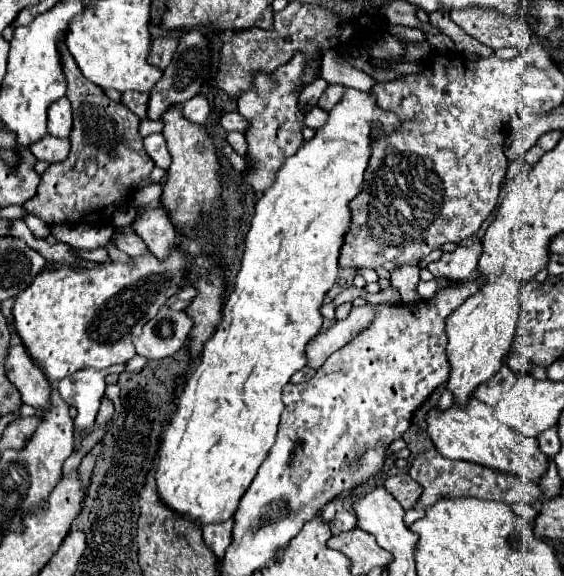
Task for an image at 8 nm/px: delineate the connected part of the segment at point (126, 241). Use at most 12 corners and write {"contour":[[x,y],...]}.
{"contour":[[121,234],[115,246],[129,256],[149,254],[147,244],[137,234]]}

